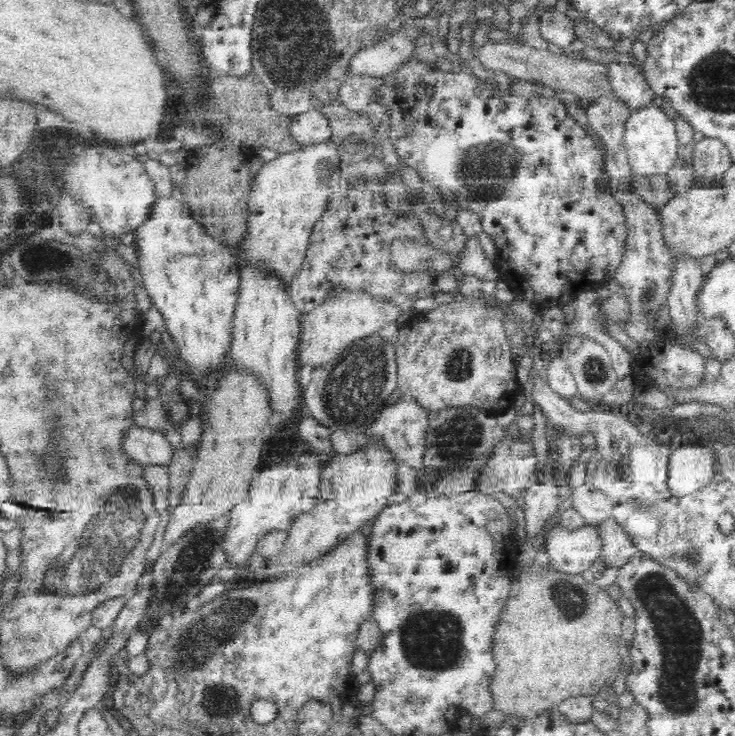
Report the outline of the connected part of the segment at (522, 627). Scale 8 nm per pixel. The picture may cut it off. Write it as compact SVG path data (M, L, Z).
M549 568L543 570L535 569L533 572L521 573L518 580L513 580L511 590L509 591L509 598L500 614L500 630L496 634L496 682L492 684L492 692L494 692L494 700L496 700L494 711L497 717L502 716L516 716L522 718L534 718L540 714L555 708L564 702L570 696L584 696L590 698L598 698L599 694L606 694L612 692L614 688L614 681L620 672L622 672L622 658L620 658L620 642L622 642L622 620L624 620L624 612L620 609L620 604L608 594L606 589L600 588L596 584L586 581L582 574L566 574L565 572L558 572Z

